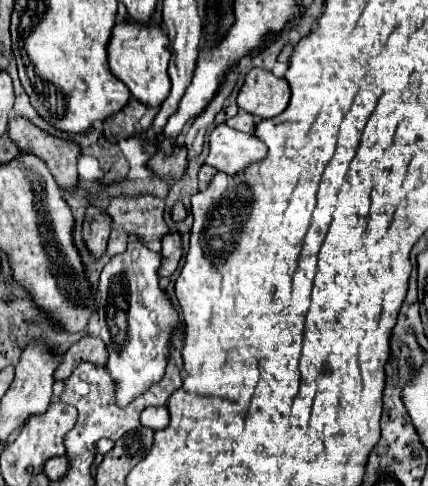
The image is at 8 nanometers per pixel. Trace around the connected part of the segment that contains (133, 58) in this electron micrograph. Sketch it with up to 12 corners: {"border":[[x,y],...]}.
{"border":[[116,24],[110,70],[154,108],[170,92],[160,26]]}

